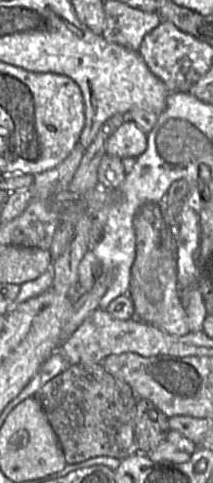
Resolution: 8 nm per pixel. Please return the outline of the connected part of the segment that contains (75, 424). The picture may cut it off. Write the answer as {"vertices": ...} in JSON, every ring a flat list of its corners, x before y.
{"vertices":[[102,363,69,365,46,382,34,397,57,436,67,464,98,456,122,461,138,453,134,437,138,397,127,383,108,373]]}

